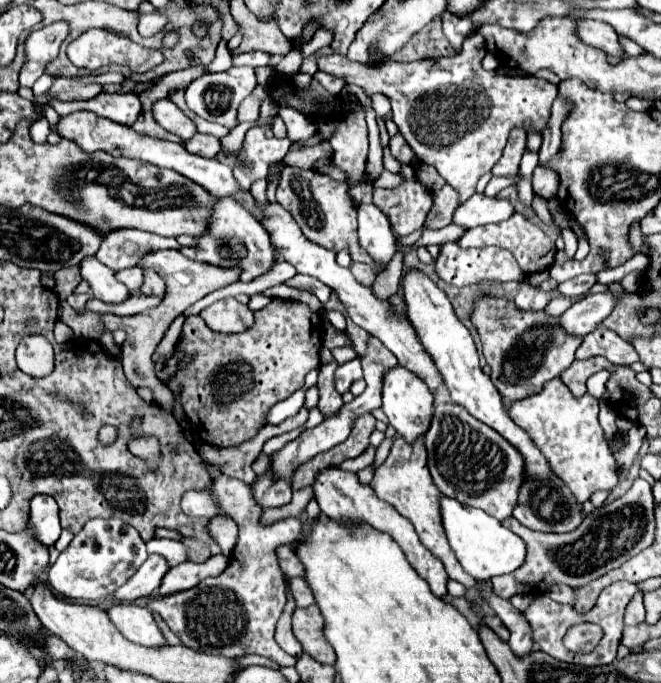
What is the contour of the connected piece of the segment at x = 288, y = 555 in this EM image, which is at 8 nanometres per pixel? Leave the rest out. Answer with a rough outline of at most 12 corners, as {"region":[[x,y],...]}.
{"region":[[292,546],[276,550],[278,564],[284,576],[302,576]]}

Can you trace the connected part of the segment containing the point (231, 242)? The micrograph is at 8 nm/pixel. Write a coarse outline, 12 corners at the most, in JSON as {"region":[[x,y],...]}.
{"region":[[220,198],[192,260],[236,266],[250,282],[274,264],[268,232]]}

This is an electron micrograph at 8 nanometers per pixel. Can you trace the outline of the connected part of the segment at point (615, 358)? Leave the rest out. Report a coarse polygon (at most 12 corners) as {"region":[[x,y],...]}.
{"region":[[607,328],[584,336],[575,357],[632,364],[638,352]]}

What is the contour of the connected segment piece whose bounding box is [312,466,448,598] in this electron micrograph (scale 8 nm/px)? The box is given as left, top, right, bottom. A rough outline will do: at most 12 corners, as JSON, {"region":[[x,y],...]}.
{"region":[[328,466],[312,484],[332,520],[368,522],[390,534],[436,596],[442,562],[412,524],[356,474]]}

